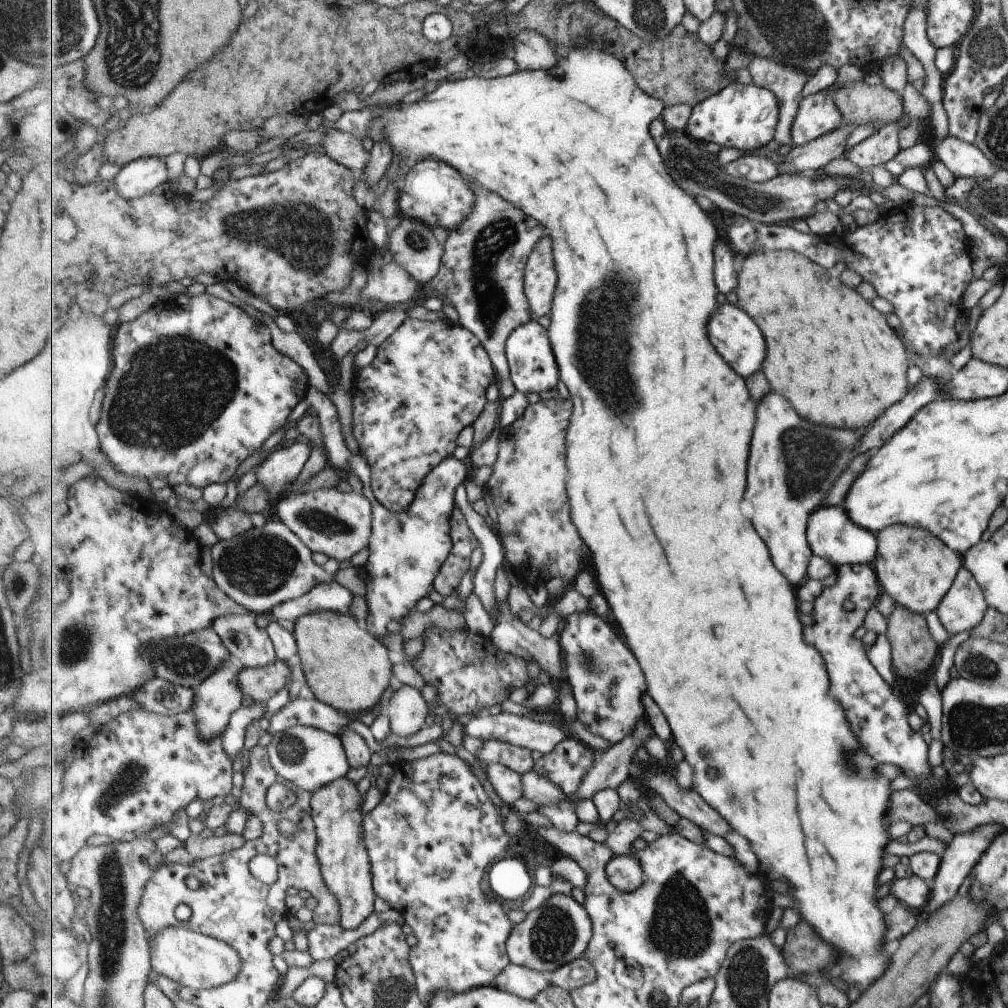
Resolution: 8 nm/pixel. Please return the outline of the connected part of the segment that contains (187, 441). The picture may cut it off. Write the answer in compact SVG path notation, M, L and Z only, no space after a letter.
M203 293L197 296L189 295L189 294L180 294L180 295L172 295L168 299L161 299L159 302L153 307L150 308L147 312L144 312L139 318L136 318L134 321L123 323L121 325L117 325L115 328L115 334L113 336L113 349L112 356L114 360L115 370L110 372L110 376L107 380L107 390L105 393L105 398L103 399L103 404L101 407L101 412L99 419L101 419L100 424L100 433L101 433L101 444L102 451L110 458L112 465L118 470L121 471L125 476L129 477L139 477L144 482L147 480L155 480L155 478L166 478L168 486L172 489L174 486L179 486L179 484L189 484L194 487L199 487L202 489L206 489L210 484L213 483L226 483L233 478L233 474L237 472L237 468L249 458L253 453L258 452L263 448L263 444L279 430L279 428L283 428L283 424L287 422L287 418L289 418L289 414L293 412L293 408L301 402L301 400L305 400L308 395L309 390L309 378L307 377L307 372L295 362L295 360L291 360L289 356L285 356L285 354L281 354L275 346L273 346L273 340L271 340L271 330L268 327L263 325L259 319L258 324L255 324L255 320L251 320L239 306L235 306L235 304L231 304L231 302L227 302L227 300L216 298L211 294Z

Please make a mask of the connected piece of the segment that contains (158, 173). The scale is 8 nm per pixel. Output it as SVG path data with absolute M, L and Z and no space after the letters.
M160 156L135 159L121 168L115 180L125 198L146 196L168 182L167 160Z

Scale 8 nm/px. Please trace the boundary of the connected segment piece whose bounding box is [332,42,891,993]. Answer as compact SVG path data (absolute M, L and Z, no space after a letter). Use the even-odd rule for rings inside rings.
M593 42L593 46L587 46L587 48L581 48L581 50L573 50L571 56L565 60L561 60L557 64L557 68L551 68L551 70L537 70L537 72L525 72L517 70L510 75L495 77L495 78L483 78L479 76L474 76L469 73L466 78L462 80L449 80L448 73L443 66L438 65L437 68L426 68L424 76L428 81L436 81L439 84L436 86L434 91L424 95L424 97L414 103L405 104L405 102L400 101L393 104L382 104L376 107L373 110L356 110L356 111L345 111L341 115L340 119L337 119L333 127L343 130L345 132L353 133L359 138L365 138L369 136L373 144L381 143L384 141L387 143L395 154L394 162L405 160L405 171L411 170L416 166L421 160L425 159L435 159L441 162L446 162L450 164L453 168L456 168L463 176L468 178L471 182L475 182L477 185L483 184L487 190L491 192L497 192L499 196L503 196L505 200L509 200L511 204L515 204L517 208L521 208L525 214L531 214L533 218L541 220L541 224L545 224L547 228L551 228L551 236L553 236L553 242L555 242L555 248L557 248L557 268L561 268L561 284L557 286L557 300L555 300L555 308L551 312L551 326L549 326L549 336L553 340L553 348L557 352L557 362L561 364L561 380L567 384L569 392L571 392L571 398L575 402L575 414L573 414L573 428L569 430L569 498L573 500L573 520L577 520L577 528L581 528L581 536L585 536L585 542L589 544L591 552L593 552L593 560L595 560L595 566L597 566L597 576L599 576L599 584L601 584L601 592L607 596L609 604L611 604L611 610L613 610L613 616L619 624L619 628L623 630L631 650L635 652L635 656L639 658L645 674L647 674L647 684L649 684L649 692L653 694L653 698L657 700L657 704L661 704L671 728L673 728L673 736L675 736L675 742L683 748L685 752L685 758L695 766L697 770L697 790L699 794L715 808L721 812L721 816L725 820L731 822L731 826L743 834L745 838L749 838L749 842L753 844L759 860L761 860L761 866L763 870L771 876L771 878L779 878L779 880L787 880L793 884L793 890L791 894L795 896L795 908L799 908L803 912L803 918L809 920L811 928L821 936L825 938L829 944L833 944L835 948L841 948L841 960L839 960L839 966L841 966L841 979L843 979L848 988L856 986L861 990L861 993L875 980L881 976L883 968L885 968L885 952L879 948L879 940L883 936L883 931L886 929L885 921L883 920L881 912L877 910L875 906L875 878L877 874L881 871L881 859L883 858L882 850L885 846L885 843L889 840L886 838L885 828L888 825L885 825L886 821L886 804L888 803L888 796L890 795L891 790L889 790L889 781L881 776L876 770L875 767L878 765L878 761L873 760L872 757L864 751L864 748L860 744L860 741L853 736L853 733L849 730L847 720L843 714L840 703L838 703L834 698L827 696L827 672L825 672L825 667L823 666L822 658L817 654L816 648L811 648L807 642L805 642L805 626L801 624L799 620L799 606L797 606L797 596L793 592L793 586L789 584L789 580L779 572L779 568L773 564L771 560L771 554L769 554L769 548L767 544L763 542L763 538L757 534L753 522L741 512L741 500L745 496L745 490L747 490L747 458L749 458L749 448L751 448L751 438L753 438L753 426L755 426L755 404L751 400L751 394L747 390L747 384L745 384L745 378L741 378L721 356L719 352L713 348L713 344L709 342L709 336L707 336L707 324L709 324L709 318L711 314L717 310L717 284L715 284L715 254L713 254L713 248L715 248L715 240L717 240L717 228L711 220L711 216L703 212L703 208L699 206L699 202L687 194L675 180L673 176L667 172L667 166L665 166L665 160L649 132L649 126L651 122L655 122L656 119L661 118L663 111L665 110L665 103L662 100L657 100L651 96L647 96L645 91L637 86L635 78L631 76L631 72L625 68L625 64L621 60L617 60L615 56L607 54L603 50L603 46L599 42Z

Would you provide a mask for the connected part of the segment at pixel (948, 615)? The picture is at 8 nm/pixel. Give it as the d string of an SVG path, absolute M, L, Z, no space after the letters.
M961 566L934 612L941 626L953 636L957 632L971 631L981 622L986 608L979 585L971 573Z

